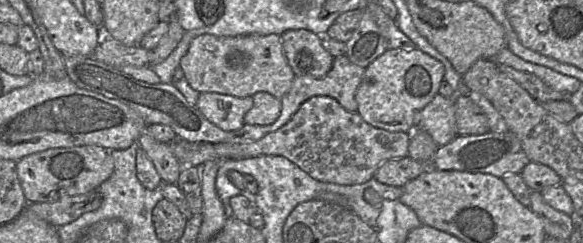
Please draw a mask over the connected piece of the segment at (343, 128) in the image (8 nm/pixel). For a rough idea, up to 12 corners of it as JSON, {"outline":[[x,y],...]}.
{"outline":[[331,97],[305,101],[247,143],[176,139],[182,166],[286,157],[316,180],[371,179],[411,133],[368,124]]}

